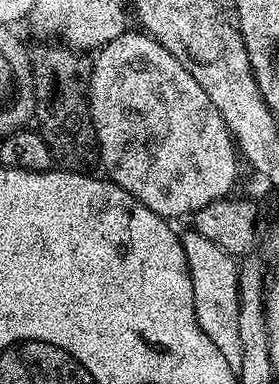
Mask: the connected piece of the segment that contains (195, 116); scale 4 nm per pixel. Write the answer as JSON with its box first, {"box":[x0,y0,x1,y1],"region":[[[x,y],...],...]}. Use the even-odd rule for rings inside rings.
{"box":[88,33,238,220],"region":[[[132,33],[110,40],[110,44],[99,47],[92,58],[88,107],[96,129],[98,158],[102,166],[104,162],[103,173],[111,182],[130,192],[134,200],[146,204],[150,212],[177,220],[233,193],[238,147],[218,108],[198,81],[151,35]]]}

